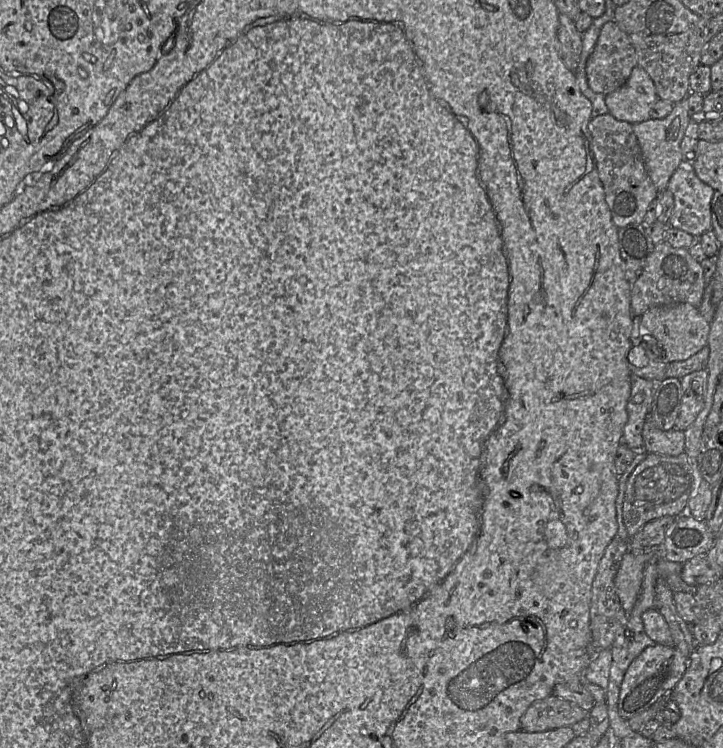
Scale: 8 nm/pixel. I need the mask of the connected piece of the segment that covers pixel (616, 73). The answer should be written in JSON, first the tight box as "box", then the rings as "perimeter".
{"box":[586,21,637,95],"perimeter":[[[614,21],[606,22],[586,62],[589,87],[607,95],[620,88],[637,65],[636,51],[628,34]]]}

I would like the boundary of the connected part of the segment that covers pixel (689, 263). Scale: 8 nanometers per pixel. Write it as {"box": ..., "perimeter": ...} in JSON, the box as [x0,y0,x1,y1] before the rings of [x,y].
{"box":[631,242,705,316],"perimeter":[[[666,242],[655,245],[641,275],[631,285],[632,315],[641,316],[655,306],[688,303],[699,308],[705,290],[704,270],[685,248],[674,248]]]}

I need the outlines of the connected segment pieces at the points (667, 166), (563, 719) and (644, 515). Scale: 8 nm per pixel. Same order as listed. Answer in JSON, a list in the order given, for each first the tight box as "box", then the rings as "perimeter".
[{"box":[633,98,692,191],"perimeter":[[[686,98],[674,104],[672,112],[663,119],[648,119],[633,124],[647,173],[658,191],[667,189],[673,173],[682,162],[681,141],[692,117],[688,112]]]},{"box":[520,695,589,732],"perimeter":[[[550,695],[535,701],[525,711],[520,727],[525,732],[544,732],[561,727],[572,727],[589,717],[589,712],[575,703]]]},{"box":[623,452,693,537],"perimeter":[[[686,452],[677,456],[647,453],[629,477],[626,487],[623,520],[629,537],[652,520],[686,514],[693,485],[693,466]]]}]

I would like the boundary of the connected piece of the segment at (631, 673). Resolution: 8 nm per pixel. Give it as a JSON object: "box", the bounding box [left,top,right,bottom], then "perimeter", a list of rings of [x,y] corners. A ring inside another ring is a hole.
{"box":[618,644,688,721],"perimeter":[[[661,644],[645,648],[629,665],[620,687],[618,711],[628,721],[642,714],[659,699],[664,699],[681,680],[688,666],[686,658],[676,647]]]}

